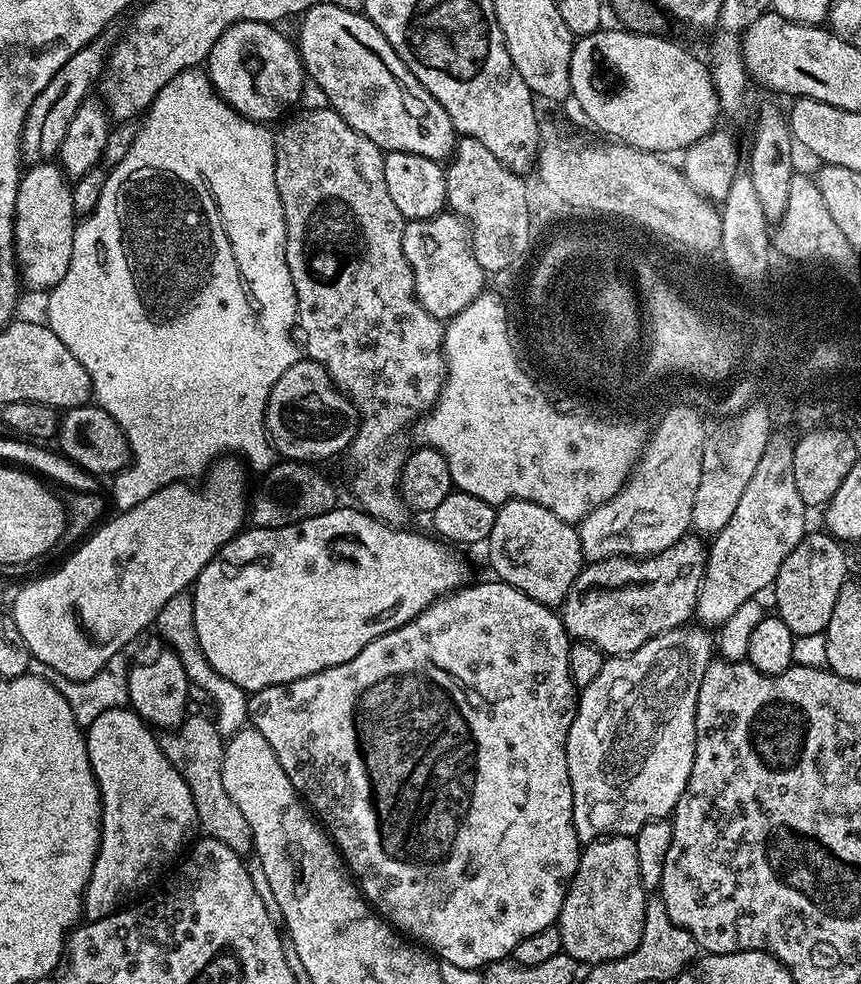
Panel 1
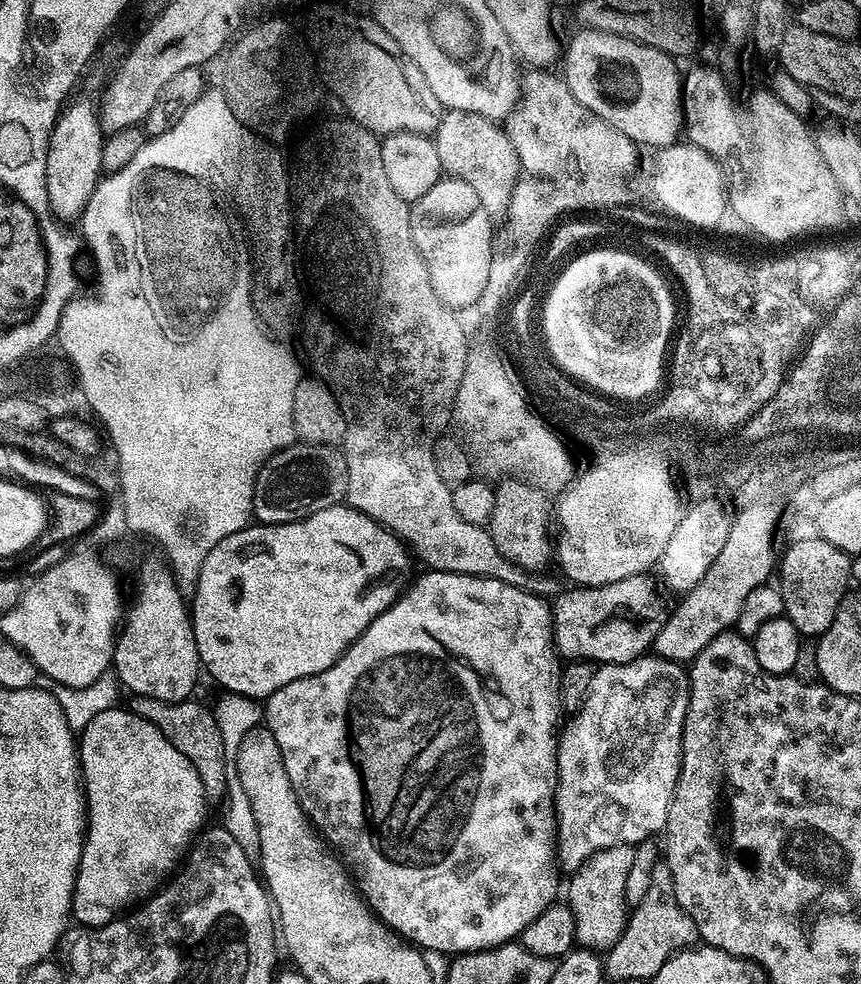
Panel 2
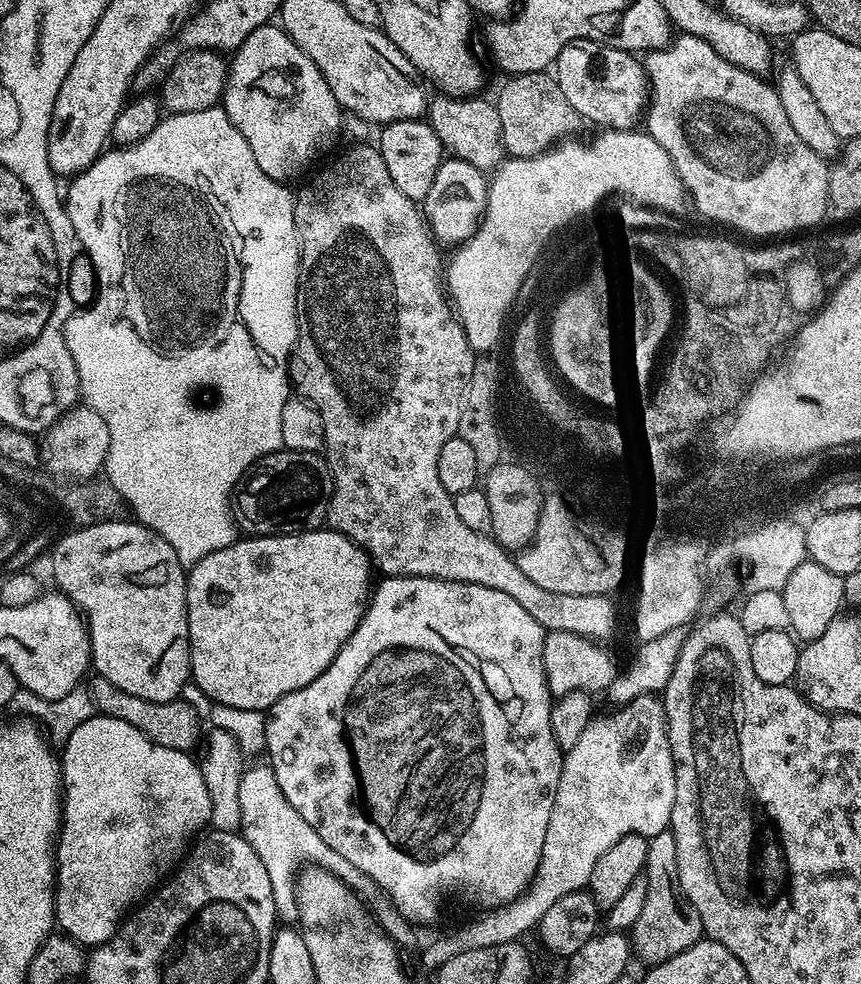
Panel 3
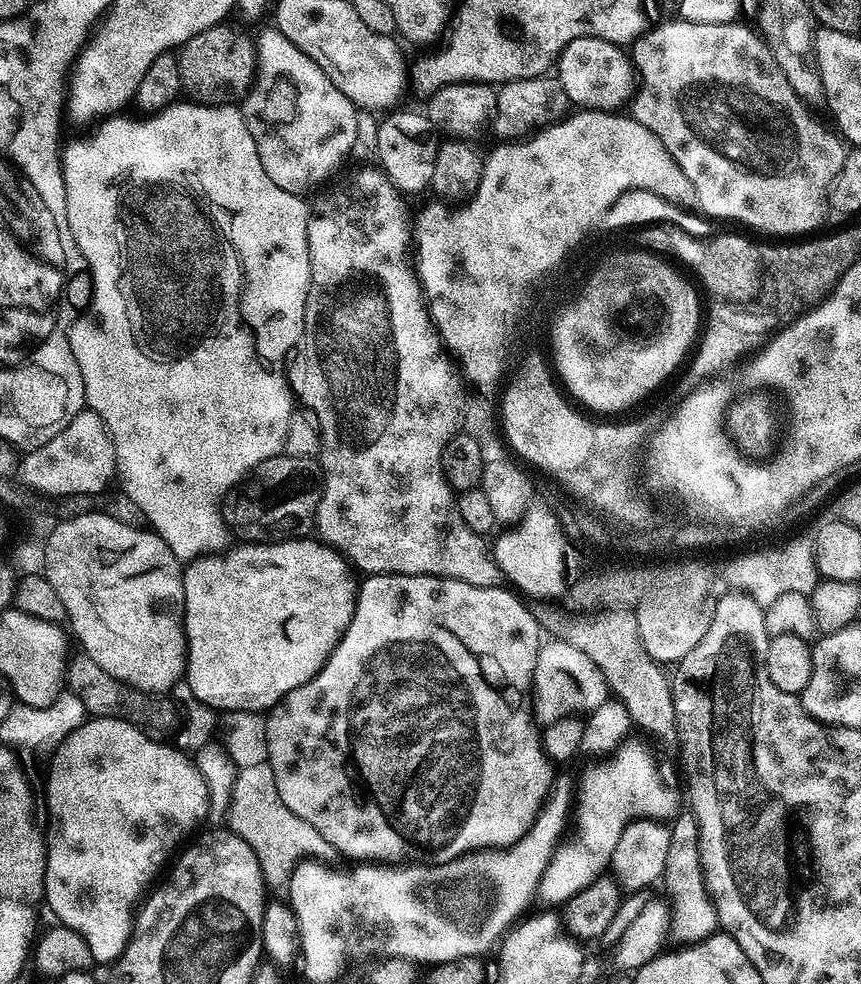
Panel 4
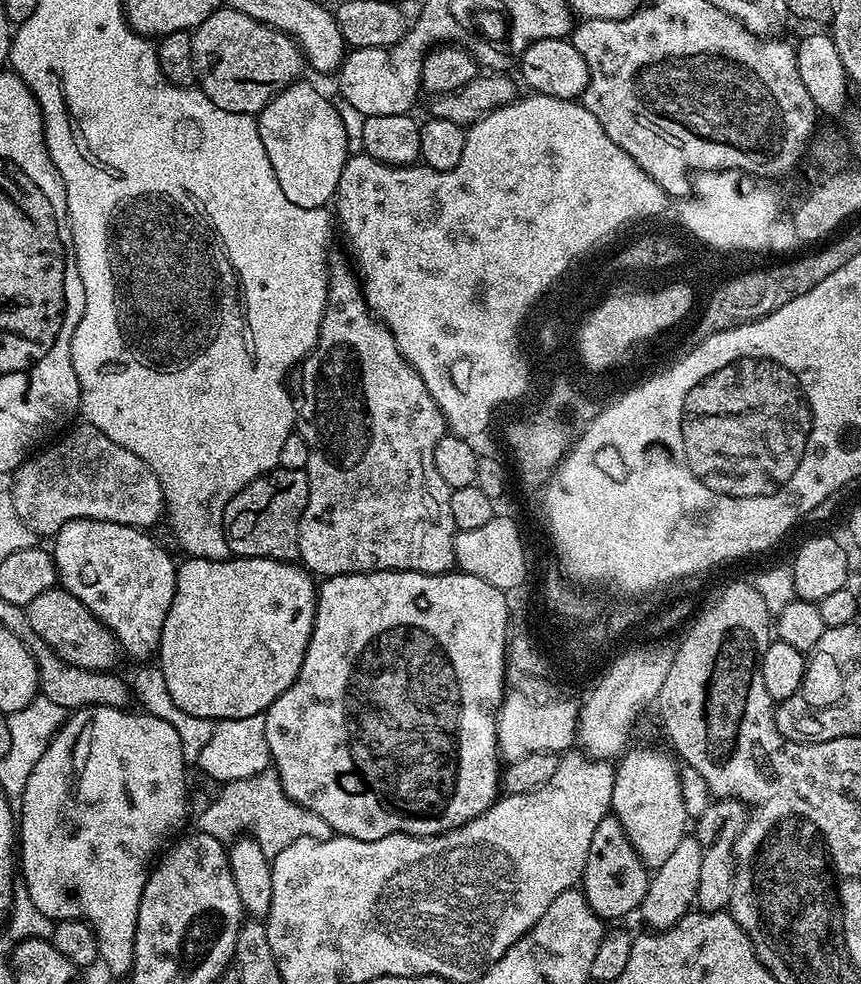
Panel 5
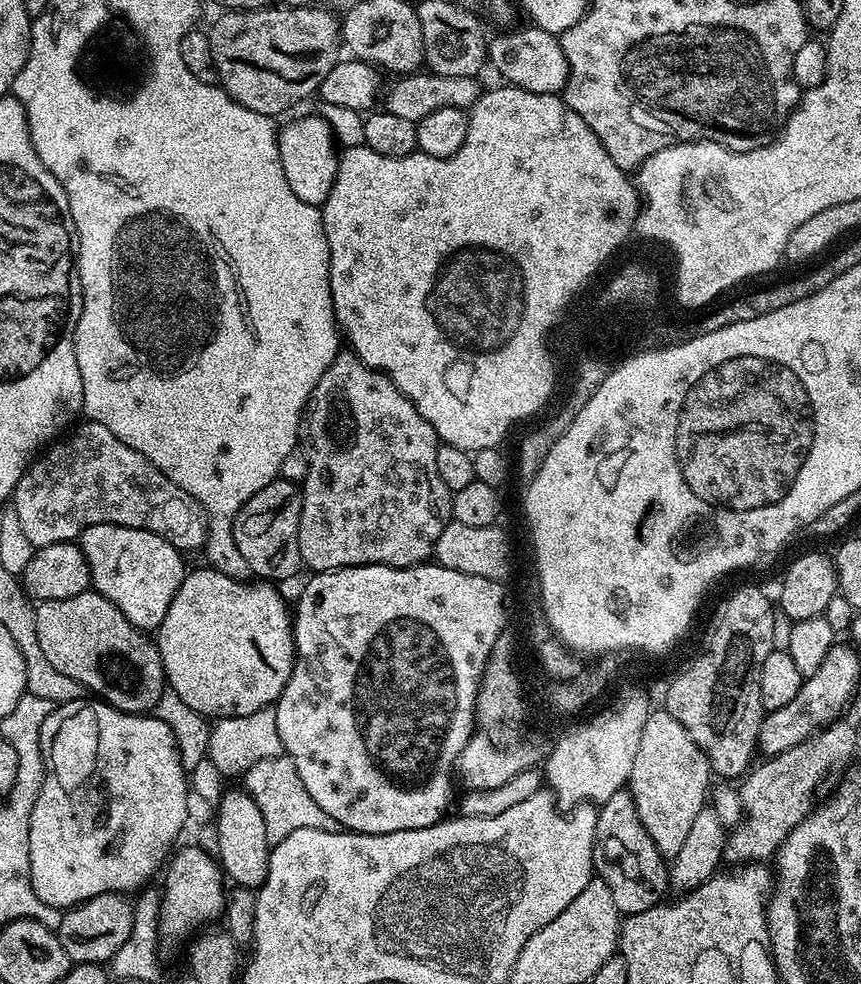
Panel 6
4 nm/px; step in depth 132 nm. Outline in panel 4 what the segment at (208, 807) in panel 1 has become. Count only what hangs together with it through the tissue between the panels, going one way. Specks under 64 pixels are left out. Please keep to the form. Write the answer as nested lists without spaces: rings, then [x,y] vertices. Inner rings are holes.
[[[76,654],[73,660],[71,657],[67,661],[66,688],[82,702],[85,713],[92,718],[105,716],[106,718],[128,720],[132,724],[155,730],[157,733],[166,731],[176,720],[176,708],[172,705],[171,695],[139,692],[136,688],[126,686],[122,682],[110,678],[110,674],[106,674],[106,670],[102,670],[102,666],[98,666],[98,662],[94,662],[83,654]]]

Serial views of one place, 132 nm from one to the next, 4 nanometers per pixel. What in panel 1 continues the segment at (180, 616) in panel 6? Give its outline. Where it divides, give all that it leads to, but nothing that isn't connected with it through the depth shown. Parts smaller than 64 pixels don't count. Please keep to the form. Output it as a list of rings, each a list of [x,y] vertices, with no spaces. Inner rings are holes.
[[[337,506],[331,512],[318,514],[318,518],[306,518],[302,522],[281,528],[252,526],[247,530],[241,530],[233,540],[226,542],[226,546],[217,550],[212,560],[206,562],[204,569],[200,571],[195,584],[190,589],[194,630],[197,631],[198,646],[201,647],[206,662],[222,678],[236,683],[246,693],[251,694],[266,686],[294,682],[298,678],[318,674],[322,670],[333,668],[342,662],[350,662],[350,658],[354,658],[367,644],[374,642],[374,638],[378,638],[390,630],[398,630],[406,622],[410,622],[415,616],[426,611],[435,600],[447,596],[449,592],[463,588],[469,583],[467,566],[452,553],[455,551],[451,547],[445,546],[439,539],[433,538],[431,535],[428,535],[429,537],[419,536],[416,532],[402,532],[404,530],[401,527],[383,524],[381,520],[367,516],[360,511],[359,507],[351,507]]]

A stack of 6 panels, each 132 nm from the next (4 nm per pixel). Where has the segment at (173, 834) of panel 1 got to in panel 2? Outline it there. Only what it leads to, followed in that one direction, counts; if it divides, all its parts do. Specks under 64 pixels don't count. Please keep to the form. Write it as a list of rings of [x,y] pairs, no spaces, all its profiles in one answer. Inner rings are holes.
[[[117,706],[102,710],[102,714],[87,724],[78,736],[86,831],[76,875],[76,893],[72,895],[71,919],[85,928],[101,928],[137,902],[153,895],[173,875],[194,837],[205,827],[206,797],[202,778],[198,770],[190,766],[190,758],[186,758],[186,754],[178,754],[158,726],[124,708]]]

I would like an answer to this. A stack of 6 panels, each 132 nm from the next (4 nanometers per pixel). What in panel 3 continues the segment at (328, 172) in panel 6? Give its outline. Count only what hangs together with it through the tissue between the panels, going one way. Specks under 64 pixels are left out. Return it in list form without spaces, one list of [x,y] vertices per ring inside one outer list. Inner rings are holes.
[[[269,22],[255,28],[231,53],[232,65],[226,68],[222,93],[222,107],[230,122],[246,138],[246,146],[254,154],[254,162],[262,166],[262,174],[281,182],[288,182],[312,160],[324,140],[334,135],[340,126],[342,109],[334,98],[334,90],[314,66],[314,62],[293,42],[283,27]]]

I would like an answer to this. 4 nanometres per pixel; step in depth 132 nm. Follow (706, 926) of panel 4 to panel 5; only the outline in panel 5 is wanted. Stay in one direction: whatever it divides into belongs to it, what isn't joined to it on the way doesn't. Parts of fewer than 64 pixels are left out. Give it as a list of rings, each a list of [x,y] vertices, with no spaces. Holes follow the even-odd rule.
[[[717,799],[705,812],[695,817],[694,835],[703,845],[702,866],[698,869],[696,904],[706,912],[723,912],[728,908],[734,888],[736,862],[732,847],[746,823],[746,808],[739,800]]]

